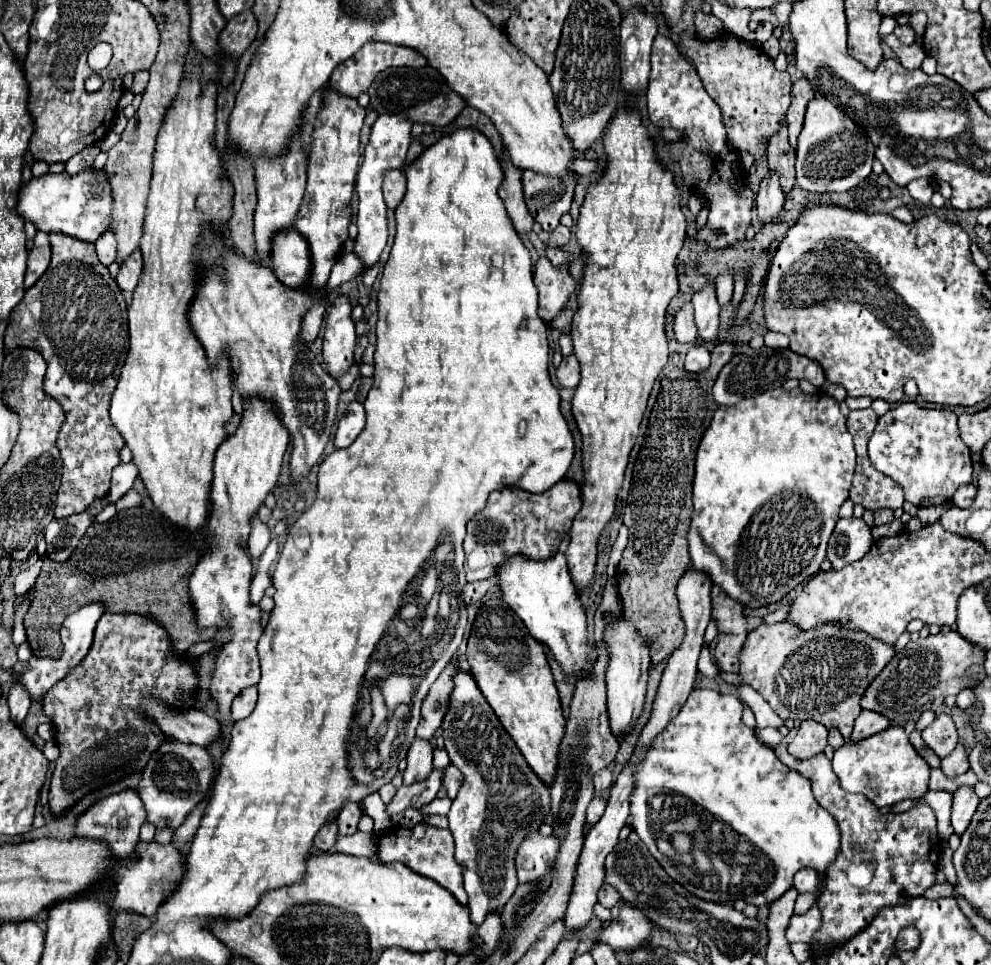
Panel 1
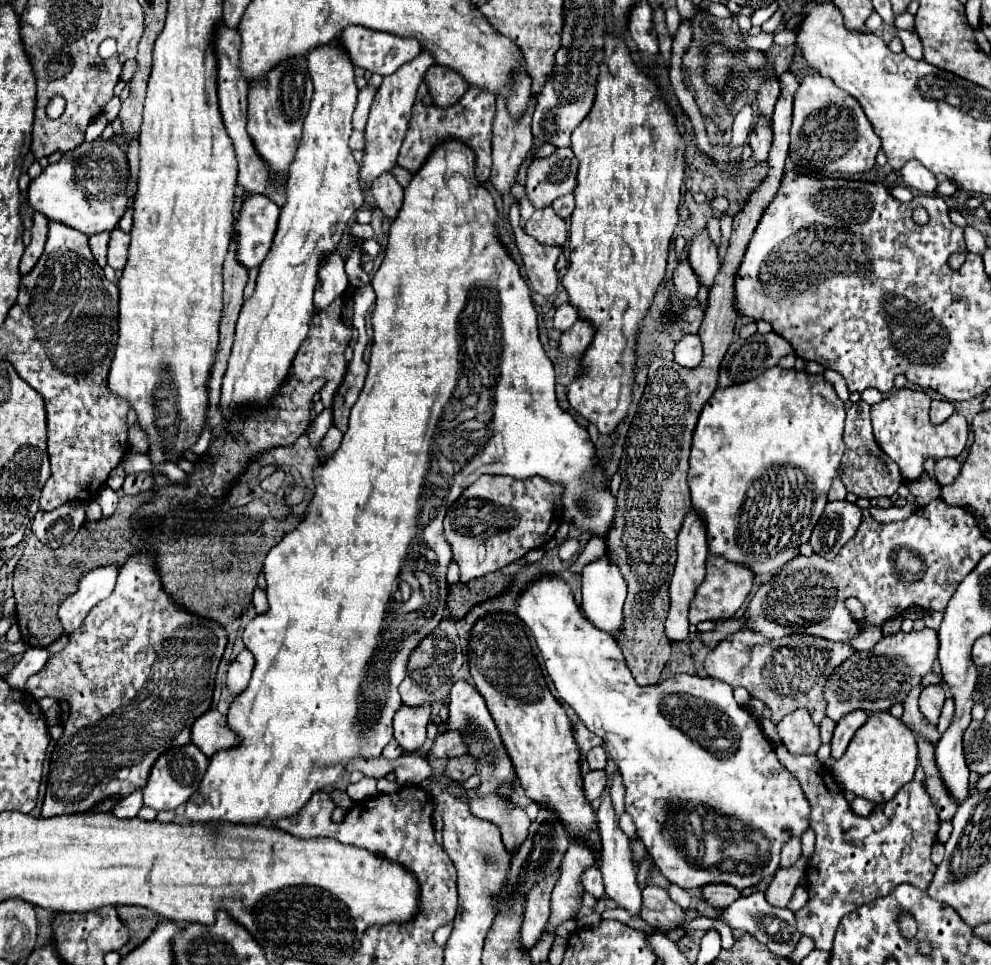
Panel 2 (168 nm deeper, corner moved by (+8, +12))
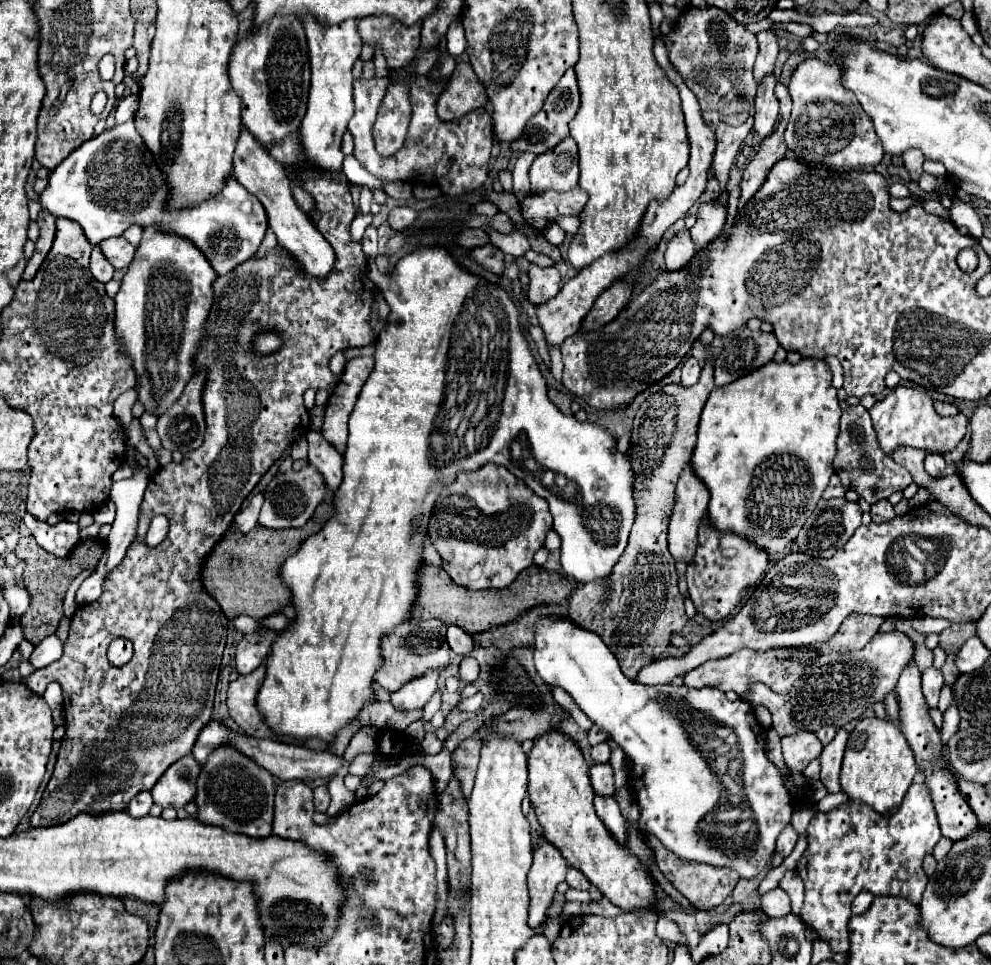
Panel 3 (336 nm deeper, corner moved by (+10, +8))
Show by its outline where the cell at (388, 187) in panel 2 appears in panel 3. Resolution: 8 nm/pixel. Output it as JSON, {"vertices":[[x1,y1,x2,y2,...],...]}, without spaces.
{"vertices":[[398,207,394,211,390,211,388,215,388,225,394,229,394,231,402,231,406,227,410,227,414,221,416,221,418,213,410,207]]}

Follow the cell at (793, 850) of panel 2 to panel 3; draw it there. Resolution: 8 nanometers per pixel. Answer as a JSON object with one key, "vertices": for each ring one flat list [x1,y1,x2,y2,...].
{"vertices":[[792,825,784,827,784,831,780,833,780,837,776,841,776,853,782,855,782,857,788,857,792,853,796,841,798,841,798,833,794,831,794,827]]}

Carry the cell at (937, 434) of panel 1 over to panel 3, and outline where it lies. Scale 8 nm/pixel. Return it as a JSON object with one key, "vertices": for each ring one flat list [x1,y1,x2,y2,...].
{"vertices":[[902,385,894,387,884,399,876,401,874,407,870,409,870,415,872,415,872,425,878,433,880,447,884,449,886,455,890,455,898,445,912,445,942,455,944,451,952,451,962,441,968,425,964,413,958,413,954,417,942,417,934,411,932,399,924,391]]}

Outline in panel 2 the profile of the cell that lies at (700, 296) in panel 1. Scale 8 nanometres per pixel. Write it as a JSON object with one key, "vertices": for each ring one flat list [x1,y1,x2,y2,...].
{"vertices":[[708,231,694,235,694,241,688,249,688,263,698,277,698,283,702,283,706,289,712,289,714,279,720,271,720,259]]}

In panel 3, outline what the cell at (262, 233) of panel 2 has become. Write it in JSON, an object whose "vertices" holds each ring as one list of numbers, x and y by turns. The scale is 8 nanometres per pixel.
{"vertices":[[130,119,94,135,78,147,78,151,66,157,50,175,50,183,44,193,40,193,40,205,56,217,80,223,92,245,108,237,120,237,134,223,142,229,156,225,164,233,174,233,194,243,218,275,232,271,258,251,268,229,268,217,262,203,232,175,212,199,196,207,168,209,166,191,166,177]]}

